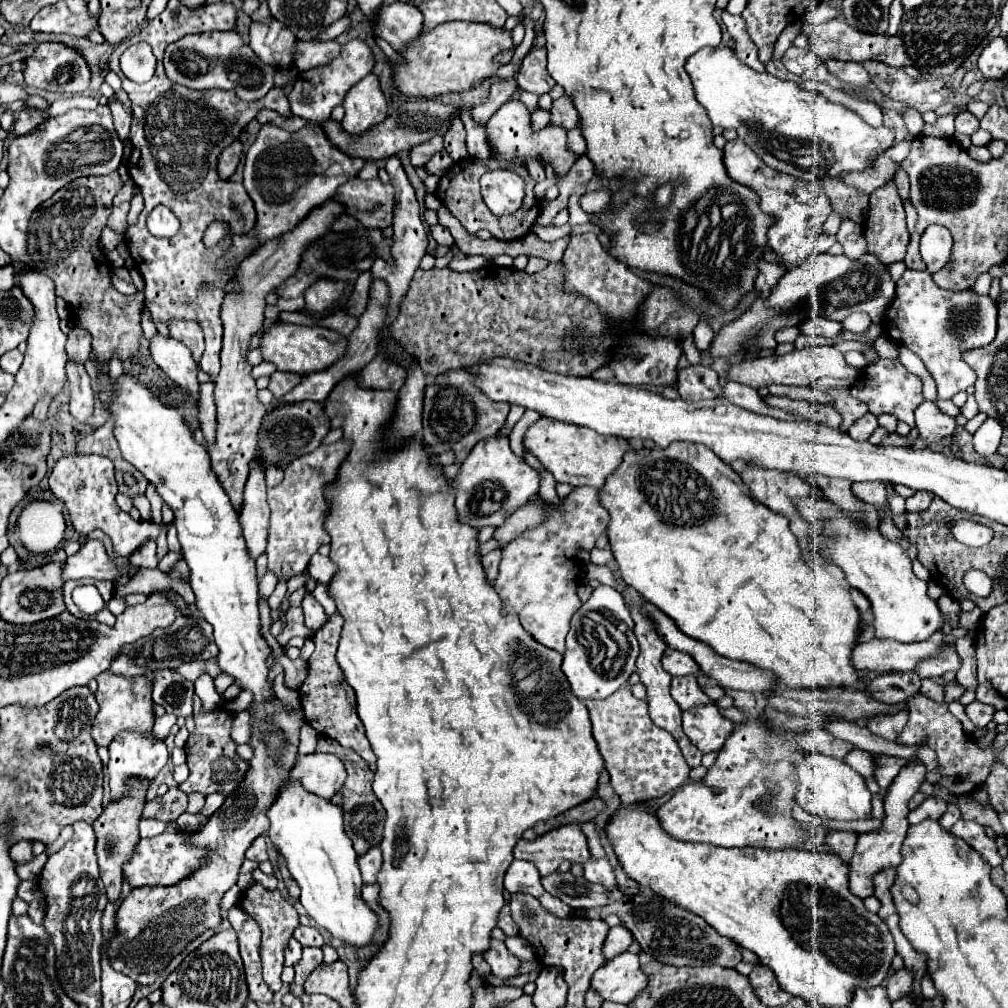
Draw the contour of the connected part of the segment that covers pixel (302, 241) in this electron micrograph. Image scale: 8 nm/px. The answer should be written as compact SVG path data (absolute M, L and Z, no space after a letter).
M328 199L326 203L318 205L310 215L306 215L292 231L270 239L252 255L250 259L244 259L238 267L236 275L236 285L240 291L230 291L226 293L222 301L222 311L220 319L224 323L224 345L220 353L222 369L214 377L214 401L218 407L218 431L216 431L216 445L210 449L210 459L212 459L212 469L216 469L216 475L228 493L232 505L236 511L240 511L242 505L242 491L244 483L248 479L248 467L250 461L256 455L256 431L260 427L260 419L266 413L266 407L258 401L256 397L256 383L250 375L250 365L246 361L246 351L248 351L248 339L260 331L264 323L264 307L266 301L264 297L284 285L294 273L296 267L300 265L300 255L308 243L320 239L320 235L326 235L336 221L344 213L344 207L336 203L336 199Z

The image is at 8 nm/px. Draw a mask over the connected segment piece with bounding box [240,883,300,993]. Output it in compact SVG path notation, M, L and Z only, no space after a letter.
M260 883L252 885L250 889L246 889L242 893L242 897L240 897L240 903L258 921L258 925L262 929L262 945L260 945L262 975L264 975L266 985L276 993L282 987L280 973L284 969L284 947L288 945L288 939L292 937L294 929L300 925L298 923L298 913L296 913L296 909L278 891L268 891Z

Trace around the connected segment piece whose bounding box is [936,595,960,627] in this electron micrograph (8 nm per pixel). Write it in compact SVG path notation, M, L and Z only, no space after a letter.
M942 595L938 601L938 607L940 607L940 611L946 615L950 615L950 627L956 627L956 617L958 617L958 613L960 613L960 605L958 605L958 601L956 599L952 599L950 595Z

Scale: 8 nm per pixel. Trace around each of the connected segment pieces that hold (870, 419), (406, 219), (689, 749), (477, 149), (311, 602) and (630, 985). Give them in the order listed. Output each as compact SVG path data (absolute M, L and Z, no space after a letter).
M866 413L864 417L860 417L860 419L858 419L858 423L856 423L856 425L852 425L852 427L848 429L848 435L850 435L852 439L866 441L866 439L872 435L872 431L874 431L876 427L878 427L876 417L874 417L874 415L870 415L870 413Z
M396 155L388 157L386 171L392 179L394 189L396 189L396 209L394 209L394 225L392 225L392 229L394 229L394 233L392 233L392 259L394 259L394 263L388 263L384 259L376 259L376 263L372 265L372 279L380 277L390 287L390 311L388 311L388 319L386 319L386 325L388 325L394 321L394 317L398 313L398 305L400 305L406 289L408 289L408 283L414 277L414 271L420 267L420 259L426 253L428 235L426 235L426 229L424 229L422 219L420 219L420 205L418 205L416 193L414 193L410 181L408 181L408 175L406 175L406 171L404 171L404 167Z
M632 609L632 619L634 619L634 635L636 635L636 639L638 639L638 645L640 645L640 655L638 655L638 659L636 659L636 673L640 675L640 681L644 683L644 687L646 687L646 691L648 691L648 707L650 707L650 717L652 717L652 721L658 725L658 727L662 727L662 729L666 729L668 733L672 733L672 737L676 739L676 743L678 743L678 747L680 747L680 751L682 751L682 755L684 755L684 759L686 759L686 763L690 765L690 767L698 767L700 765L700 759L702 759L702 751L696 747L696 745L692 745L692 741L684 735L684 731L682 731L682 709L678 707L678 703L670 697L670 679L672 679L672 675L668 675L668 671L664 671L664 667L660 665L660 657L662 657L662 653L664 653L664 649L666 649L666 643L658 637L658 633L654 631L654 627L652 627L652 621L646 617L646 615L642 615L640 611L636 611L636 609Z
M464 105L464 128L466 132L466 147L468 147L468 155L474 159L482 159L488 161L490 159L490 147L486 143L486 135L484 135L484 127L482 125L474 125L474 121L470 119L470 107Z
M310 591L302 599L302 609L304 609L304 615L306 615L306 625L312 627L312 629L320 629L324 625L324 621L328 619L322 605L312 597Z
M624 951L598 967L590 985L602 995L602 999L630 1003L648 985L648 977L640 967L640 955Z

